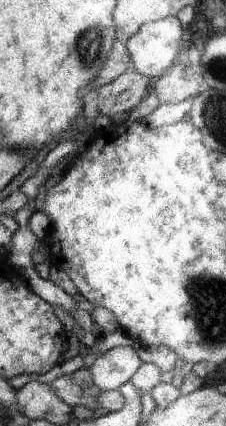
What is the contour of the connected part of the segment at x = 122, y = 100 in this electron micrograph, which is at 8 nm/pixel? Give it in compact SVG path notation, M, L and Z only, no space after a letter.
M132 66L110 84L90 88L83 97L85 119L94 119L99 115L115 117L125 112L135 111L142 99L150 92L151 81L137 73Z

